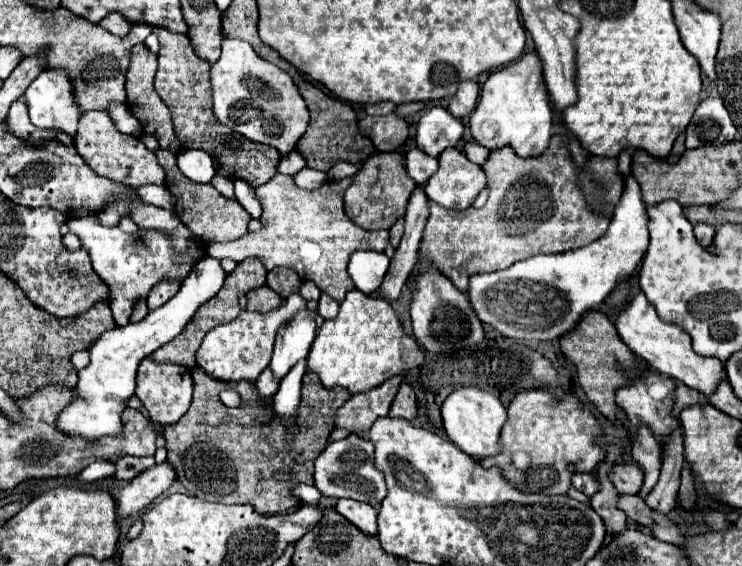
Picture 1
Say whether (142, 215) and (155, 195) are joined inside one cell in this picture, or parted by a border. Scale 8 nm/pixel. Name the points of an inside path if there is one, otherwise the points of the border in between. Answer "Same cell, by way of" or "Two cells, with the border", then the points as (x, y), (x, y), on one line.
Two cells, with the border (136, 201), (138, 203), (145, 203), (151, 205), (152, 207), (164, 208), (165, 210), (174, 211)

